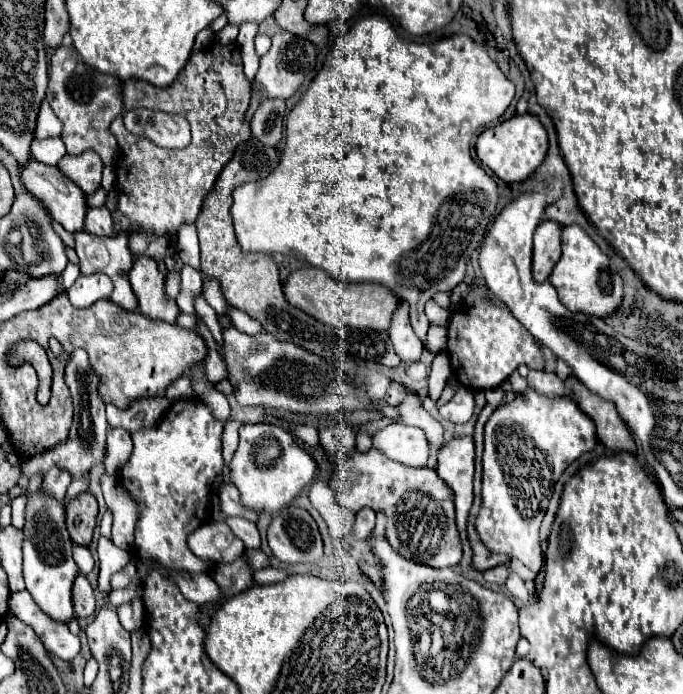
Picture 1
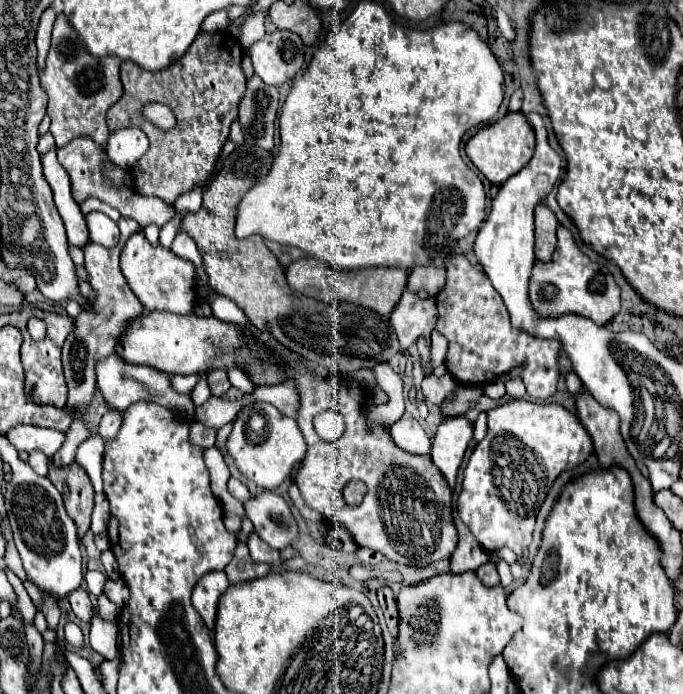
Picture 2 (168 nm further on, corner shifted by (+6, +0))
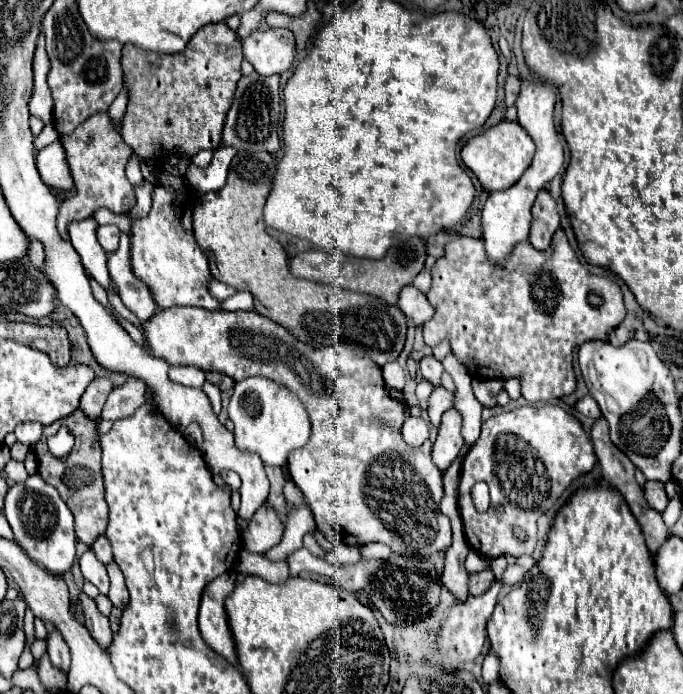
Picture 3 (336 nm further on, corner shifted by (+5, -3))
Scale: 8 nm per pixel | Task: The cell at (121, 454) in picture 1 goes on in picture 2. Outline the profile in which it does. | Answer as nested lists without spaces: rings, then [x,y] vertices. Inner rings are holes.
[[[107,411],[103,417],[101,417],[101,423],[99,423],[99,429],[97,433],[103,437],[103,441],[111,441],[115,439],[115,435],[119,433],[119,425],[121,425],[121,411]]]

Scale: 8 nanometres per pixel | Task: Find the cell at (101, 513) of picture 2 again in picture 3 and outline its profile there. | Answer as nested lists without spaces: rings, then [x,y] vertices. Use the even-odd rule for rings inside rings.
[[[88,550],[88,552],[82,554],[82,558],[80,558],[80,568],[82,568],[84,578],[90,580],[90,582],[100,590],[100,594],[108,594],[110,582],[108,582],[106,566],[96,558],[96,554],[94,554],[92,550]]]

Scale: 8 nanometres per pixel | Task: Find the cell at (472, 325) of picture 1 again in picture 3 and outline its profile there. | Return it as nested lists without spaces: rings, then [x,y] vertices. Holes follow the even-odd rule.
[[[562,228],[556,230],[546,252],[532,248],[532,244],[524,240],[516,244],[512,256],[508,256],[500,268],[488,260],[482,238],[454,238],[446,244],[446,254],[436,260],[430,274],[432,286],[426,296],[436,308],[436,314],[424,324],[426,344],[434,348],[442,338],[448,338],[454,356],[472,376],[498,380],[520,378],[522,396],[528,402],[548,402],[572,394],[576,390],[572,350],[588,340],[608,340],[610,330],[614,330],[626,316],[620,286],[604,276],[584,270]]]

